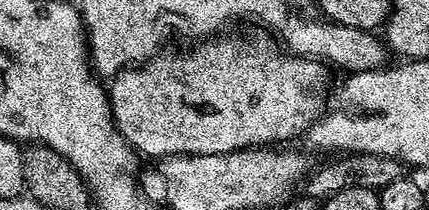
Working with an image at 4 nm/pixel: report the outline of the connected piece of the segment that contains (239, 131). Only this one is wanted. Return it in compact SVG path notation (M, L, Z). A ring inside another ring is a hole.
M218 36L213 40L206 40L201 43L202 46L199 50L190 50L187 54L182 54L178 59L175 60L171 66L157 66L157 61L151 60L148 62L141 63L137 66L129 67L125 70L121 70L120 73L115 74L113 78L109 79L108 82L108 93L110 96L110 111L112 112L112 116L114 117L114 122L118 125L118 130L124 136L124 140L128 145L134 147L135 151L139 155L145 156L147 154L148 157L154 158L153 160L161 160L163 158L170 158L174 154L199 154L200 156L212 156L213 154L227 154L228 152L236 152L237 150L249 150L251 148L266 148L271 144L286 144L289 138L294 138L297 134L305 135L307 131L309 131L310 127L314 125L315 122L318 121L319 118L323 117L324 111L327 109L326 106L326 73L328 73L327 67L323 65L321 62L315 62L313 58L300 58L289 52L283 52L281 49L278 50L270 50L266 55L262 55L262 50L266 50L270 46L271 39L269 37L266 38L222 38L226 36Z

